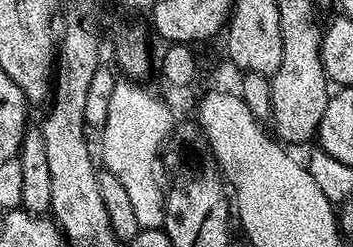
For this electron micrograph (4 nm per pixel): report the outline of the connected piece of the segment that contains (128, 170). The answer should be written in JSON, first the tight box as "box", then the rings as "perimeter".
{"box":[102,79,172,229],"perimeter":[[[134,79],[115,80],[112,99],[108,103],[108,119],[104,119],[102,161],[105,172],[116,175],[132,202],[139,229],[160,229],[166,223],[166,193],[158,182],[160,158],[172,132],[170,109]]]}

